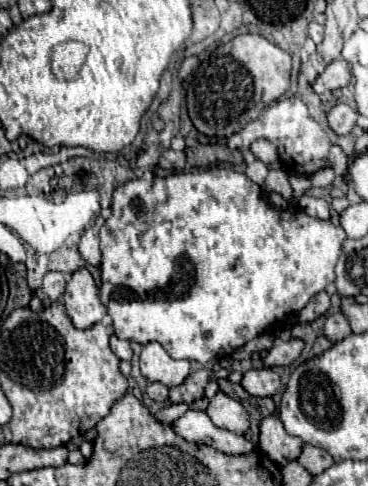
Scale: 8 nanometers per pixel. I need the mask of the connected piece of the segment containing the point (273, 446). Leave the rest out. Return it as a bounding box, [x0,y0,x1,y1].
[259,416,303,466]

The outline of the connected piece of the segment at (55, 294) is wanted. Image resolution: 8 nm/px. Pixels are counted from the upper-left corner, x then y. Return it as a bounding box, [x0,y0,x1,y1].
[41,272,67,300]

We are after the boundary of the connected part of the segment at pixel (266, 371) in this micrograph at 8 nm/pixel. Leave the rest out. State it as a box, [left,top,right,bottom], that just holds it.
[241,368,281,396]

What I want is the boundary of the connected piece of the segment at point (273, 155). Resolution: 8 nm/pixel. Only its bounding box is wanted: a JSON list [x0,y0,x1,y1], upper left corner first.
[251,140,279,164]

